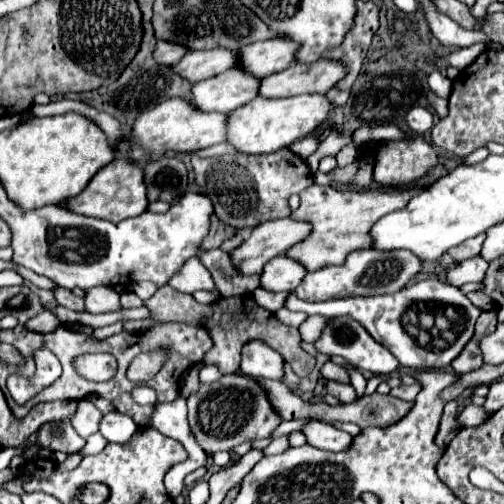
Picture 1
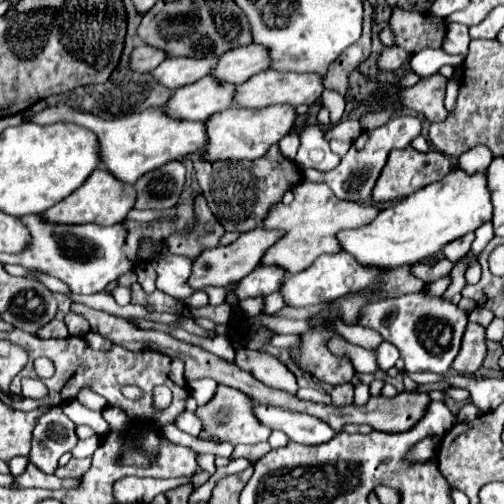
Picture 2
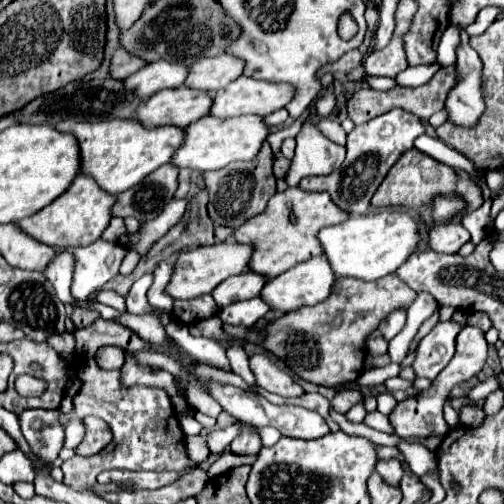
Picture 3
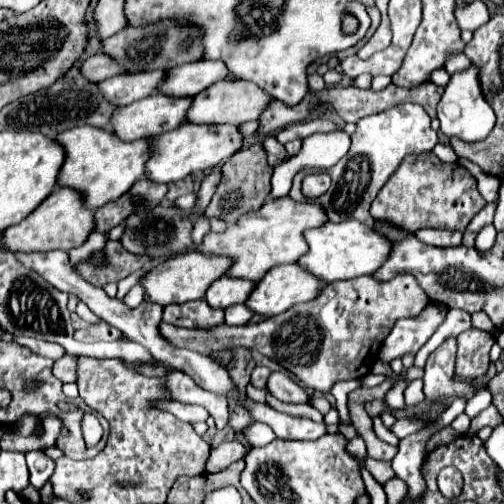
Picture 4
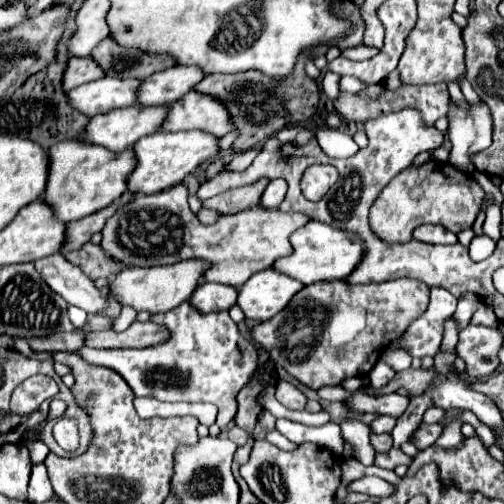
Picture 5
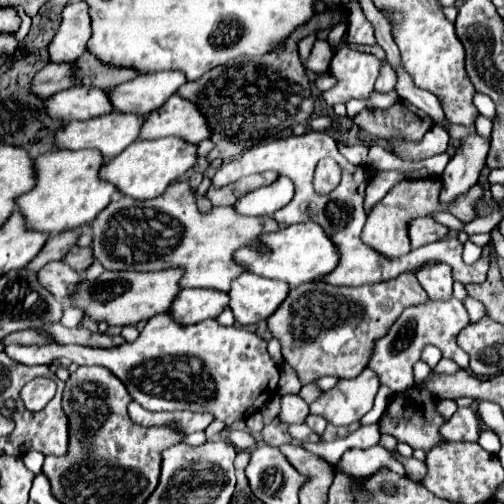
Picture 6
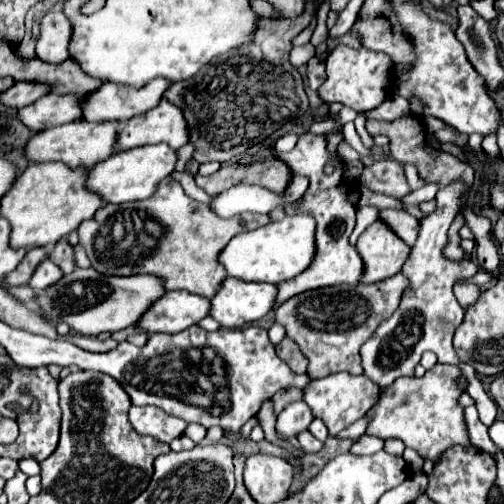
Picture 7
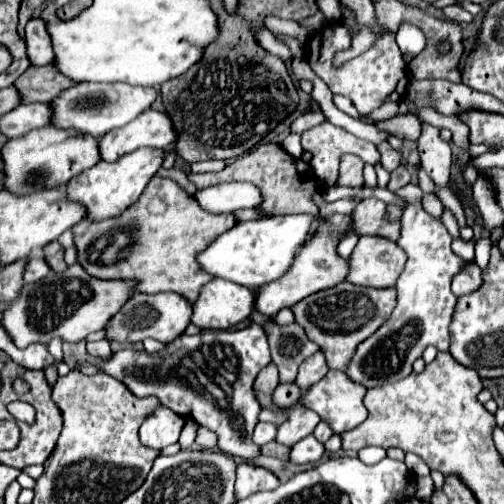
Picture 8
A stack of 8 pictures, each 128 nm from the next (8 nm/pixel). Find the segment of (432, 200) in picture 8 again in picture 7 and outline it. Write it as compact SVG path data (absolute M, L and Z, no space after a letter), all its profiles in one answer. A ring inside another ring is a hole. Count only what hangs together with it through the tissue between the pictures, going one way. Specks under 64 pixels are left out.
M428 184L428 186L413 191L404 196L404 198L400 198L400 202L402 202L402 204L408 204L408 206L422 204L422 202L428 202L428 200L434 199L436 196L436 190L438 190L436 186ZM310 214L284 216L278 222L270 222L266 226L256 228L256 230L236 234L226 244L226 248L220 252L218 260L226 268L228 276L240 278L244 282L278 284L278 282L294 278L304 268L308 268L308 264L312 262L314 252L316 252L315 230L316 222L312 220Z

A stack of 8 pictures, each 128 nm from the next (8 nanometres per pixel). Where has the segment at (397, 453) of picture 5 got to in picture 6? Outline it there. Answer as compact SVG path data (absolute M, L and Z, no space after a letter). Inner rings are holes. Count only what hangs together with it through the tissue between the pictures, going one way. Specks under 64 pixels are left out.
M398 454L398 460L402 460L402 464L404 464L406 472L408 472L408 478L420 482L422 476L426 474L426 464L424 464L424 462L420 462L420 460L416 460L416 458L402 458L400 454Z

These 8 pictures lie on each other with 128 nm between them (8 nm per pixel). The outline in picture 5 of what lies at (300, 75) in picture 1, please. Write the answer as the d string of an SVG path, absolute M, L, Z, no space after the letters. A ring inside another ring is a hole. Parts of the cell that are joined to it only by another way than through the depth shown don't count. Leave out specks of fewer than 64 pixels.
M188 92L176 104L168 106L168 116L162 124L162 130L202 130L220 138L232 130L232 124L220 100L202 96L198 92Z

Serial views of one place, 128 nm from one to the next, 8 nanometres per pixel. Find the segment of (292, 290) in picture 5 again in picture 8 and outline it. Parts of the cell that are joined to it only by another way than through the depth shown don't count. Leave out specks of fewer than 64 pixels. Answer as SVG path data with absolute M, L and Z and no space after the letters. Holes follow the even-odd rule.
M212 280L192 304L190 324L202 330L226 330L242 322L254 310L254 292L228 280Z

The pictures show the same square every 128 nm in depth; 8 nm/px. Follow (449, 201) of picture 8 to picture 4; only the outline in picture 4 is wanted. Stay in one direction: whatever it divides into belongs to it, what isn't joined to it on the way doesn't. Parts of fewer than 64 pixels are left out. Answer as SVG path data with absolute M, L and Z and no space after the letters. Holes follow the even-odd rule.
M400 274L388 282L378 282L372 276L358 276L356 280L326 284L316 300L296 304L290 310L258 324L238 328L224 324L212 330L188 330L162 322L160 336L164 336L164 342L174 348L188 348L200 354L238 346L252 348L276 360L304 386L318 392L330 392L330 388L340 380L366 376L396 320L418 316L428 302L428 296L424 296L414 276Z

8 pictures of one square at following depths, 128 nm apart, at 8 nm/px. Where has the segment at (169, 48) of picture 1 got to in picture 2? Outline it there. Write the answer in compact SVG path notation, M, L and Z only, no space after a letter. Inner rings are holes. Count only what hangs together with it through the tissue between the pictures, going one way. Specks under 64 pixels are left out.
M140 44L132 50L130 56L130 68L134 68L134 72L150 72L152 68L156 68L162 60L166 58L166 54L162 50L150 48L146 44Z

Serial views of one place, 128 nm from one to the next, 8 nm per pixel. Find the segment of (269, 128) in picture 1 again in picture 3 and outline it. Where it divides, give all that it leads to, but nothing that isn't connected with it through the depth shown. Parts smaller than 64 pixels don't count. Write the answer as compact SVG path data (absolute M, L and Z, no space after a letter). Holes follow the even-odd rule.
M204 116L184 128L184 140L180 148L176 148L172 164L176 164L176 168L192 168L200 172L218 170L230 162L254 158L266 136L268 136L268 126L262 122L260 116L236 116L228 120Z

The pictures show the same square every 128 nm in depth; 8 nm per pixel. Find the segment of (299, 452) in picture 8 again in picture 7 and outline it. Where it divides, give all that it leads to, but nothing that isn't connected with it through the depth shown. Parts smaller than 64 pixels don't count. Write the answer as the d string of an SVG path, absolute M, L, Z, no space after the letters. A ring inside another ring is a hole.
M300 432L298 434L298 442L300 442L300 450L304 452L304 454L314 454L314 452L320 452L322 450L322 442L320 440L316 440L310 432Z

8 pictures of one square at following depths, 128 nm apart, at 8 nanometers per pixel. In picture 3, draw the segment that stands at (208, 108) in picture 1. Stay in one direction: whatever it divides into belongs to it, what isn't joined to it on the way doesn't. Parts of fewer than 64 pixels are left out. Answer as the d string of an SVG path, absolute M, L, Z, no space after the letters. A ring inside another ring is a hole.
M186 86L160 90L136 108L136 118L146 128L178 126L184 128L208 114L212 104L210 92L190 90Z

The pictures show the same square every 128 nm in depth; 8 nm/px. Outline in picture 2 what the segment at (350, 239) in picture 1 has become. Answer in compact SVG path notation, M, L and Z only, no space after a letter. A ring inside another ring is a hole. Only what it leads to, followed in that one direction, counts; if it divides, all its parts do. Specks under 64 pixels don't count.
M302 180L302 184L296 184L292 192L294 192L292 204L282 204L282 202L274 204L272 212L268 212L268 216L264 218L262 228L284 232L284 236L272 248L268 248L268 252L262 256L264 266L278 266L278 268L284 268L286 272L302 272L320 254L340 252L340 246L336 240L338 230L368 224L368 220L372 220L378 214L378 208L374 206L338 200L326 184Z

